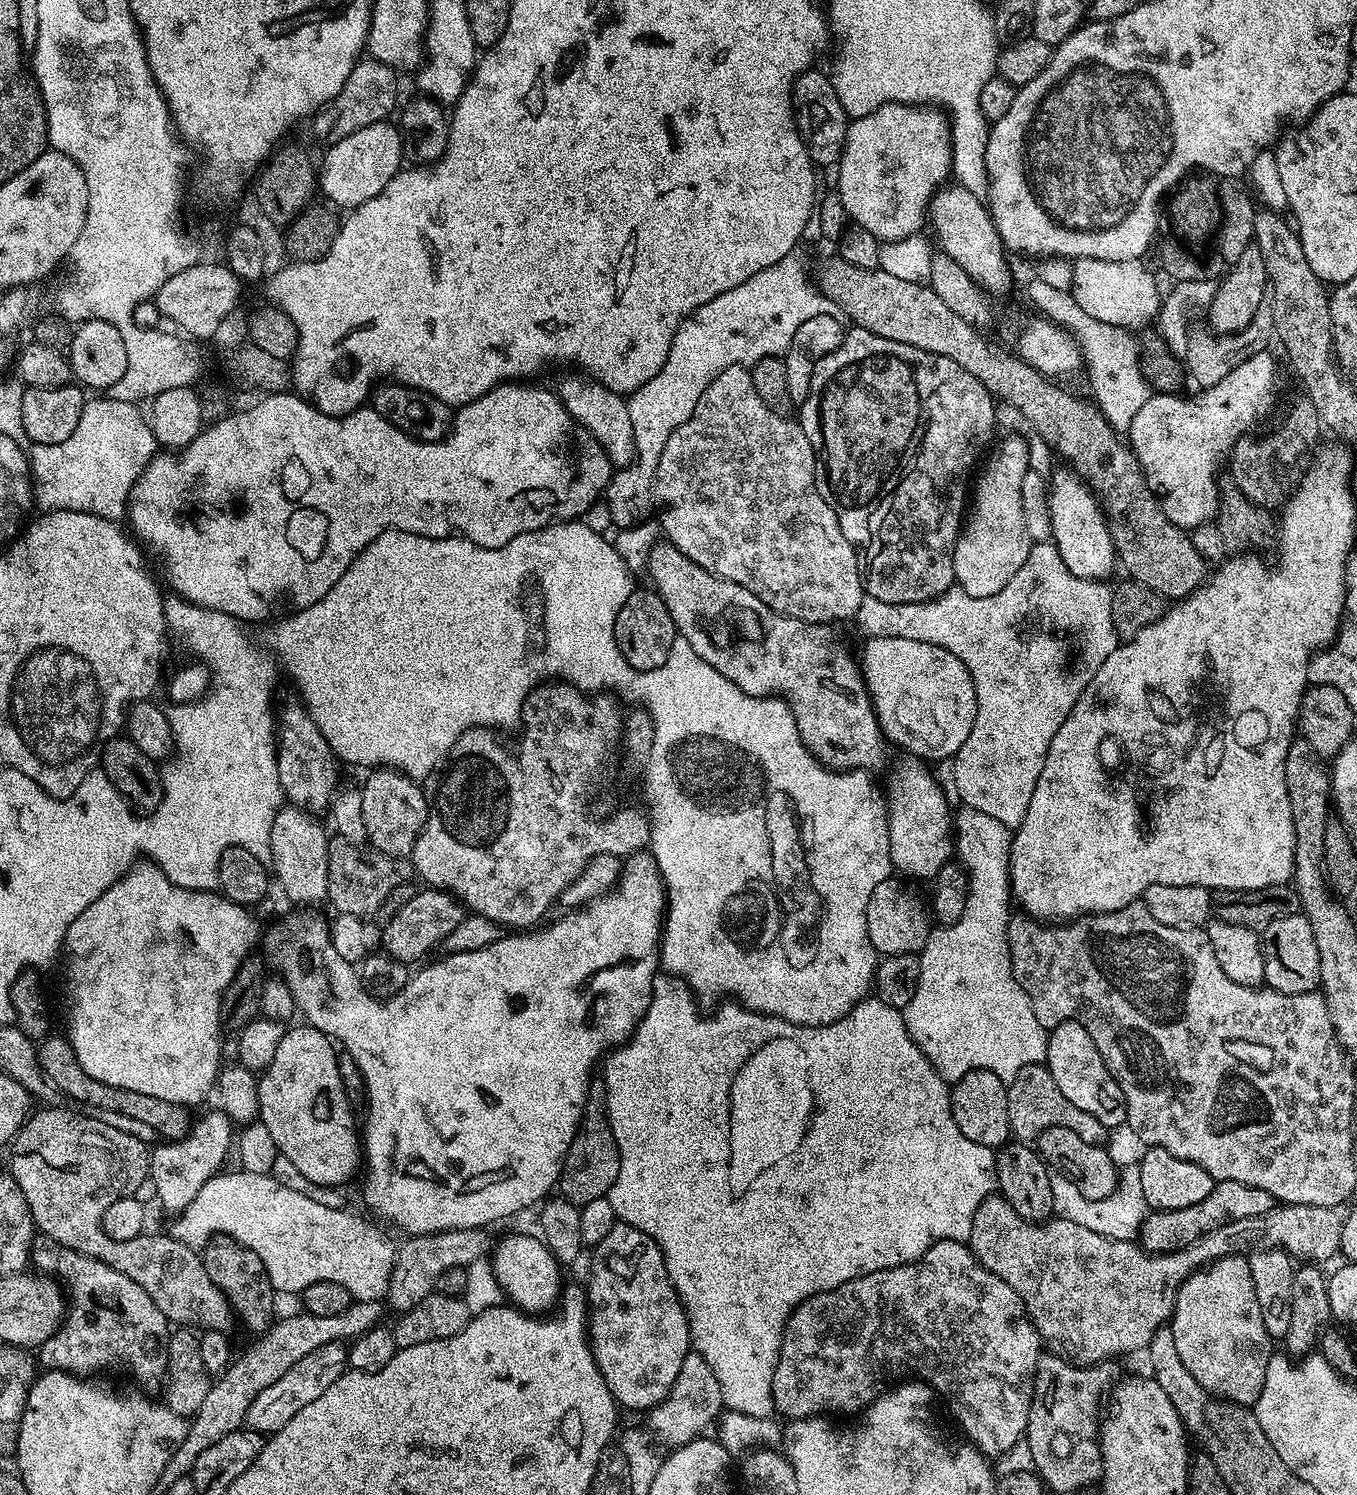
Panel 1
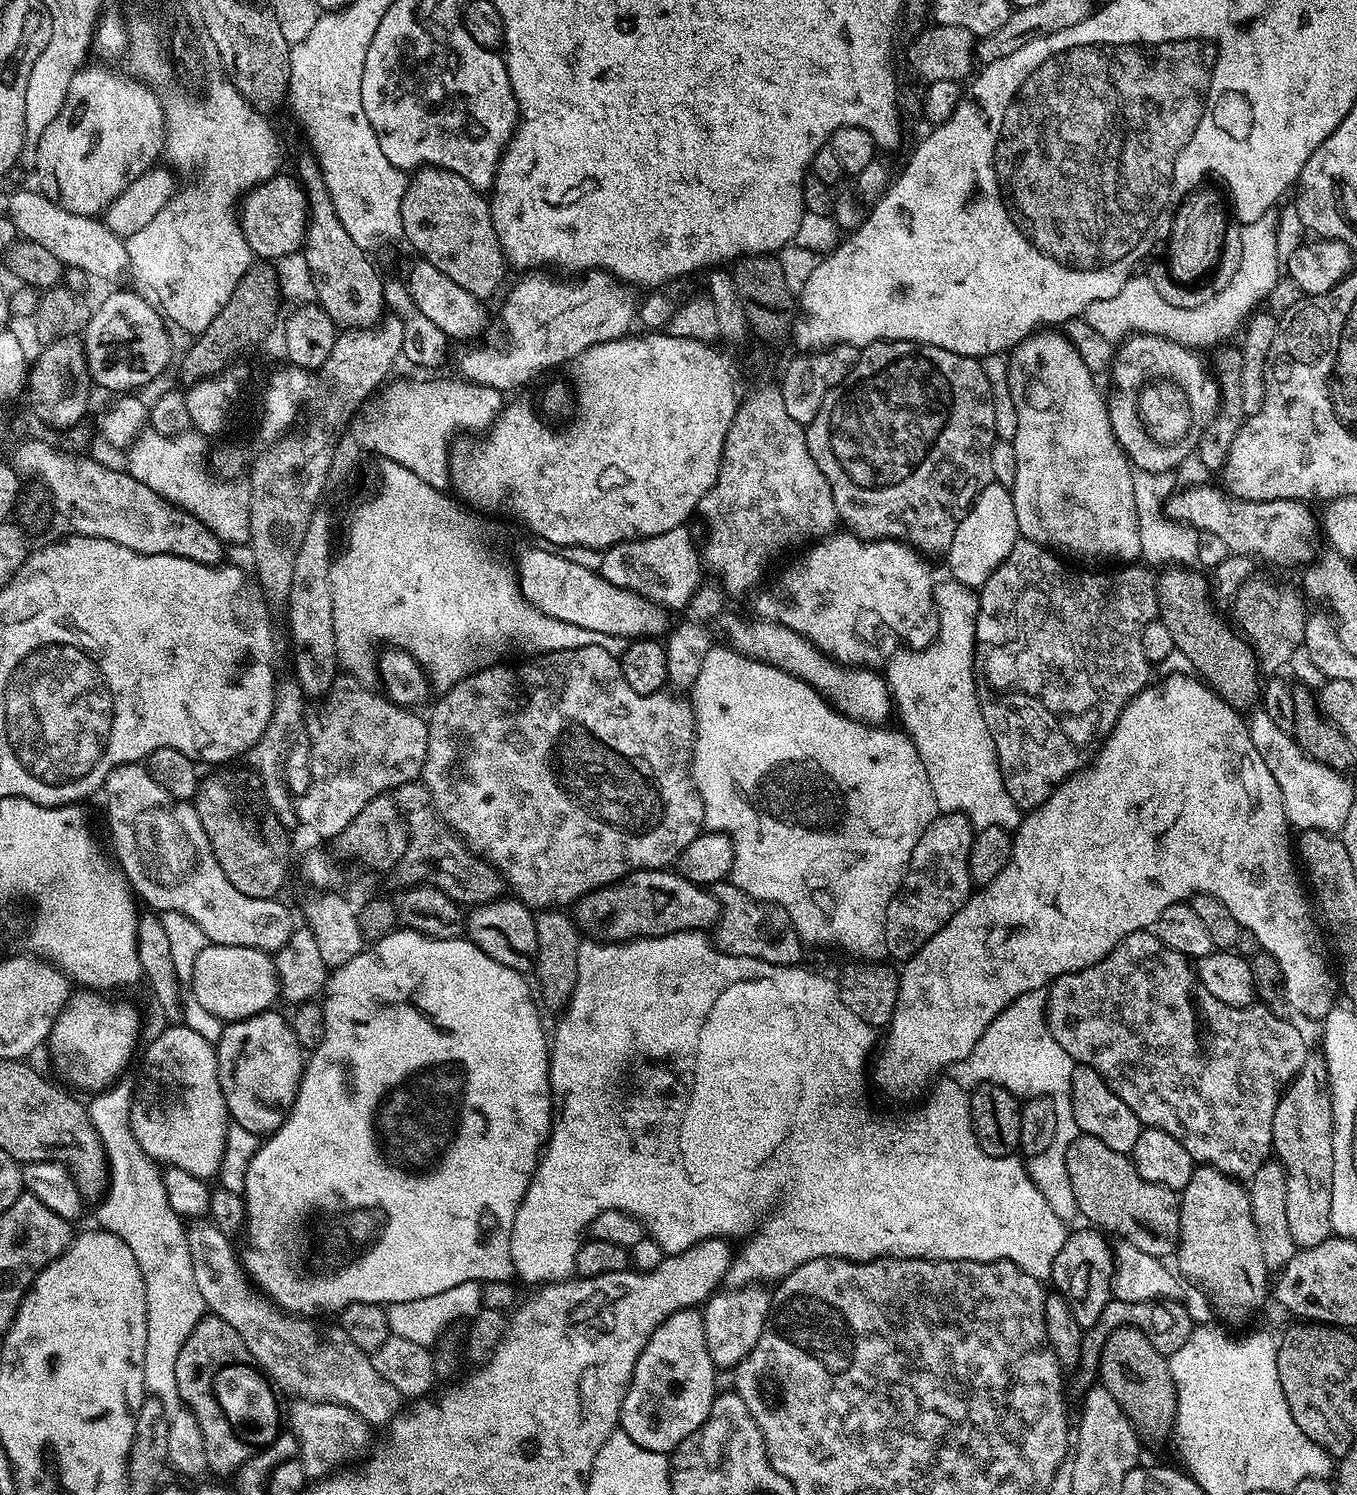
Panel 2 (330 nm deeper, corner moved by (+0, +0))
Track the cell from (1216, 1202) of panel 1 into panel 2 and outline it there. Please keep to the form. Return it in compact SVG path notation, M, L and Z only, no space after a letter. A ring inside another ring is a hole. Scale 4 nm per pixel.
M1084 1226L1081 1232L1073 1231L1062 1246L1050 1277L1053 1289L1059 1290L1068 1301L1074 1318L1080 1327L1087 1330L1100 1321L1102 1310L1112 1296L1112 1274L1114 1271L1114 1248L1103 1231Z

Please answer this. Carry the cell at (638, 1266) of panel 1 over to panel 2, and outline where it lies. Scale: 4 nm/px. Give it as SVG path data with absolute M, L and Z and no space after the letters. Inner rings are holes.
M683 1308L670 1314L640 1351L622 1402L619 1427L646 1450L675 1452L682 1441L706 1422L718 1395L716 1375L718 1369L706 1350L703 1311Z

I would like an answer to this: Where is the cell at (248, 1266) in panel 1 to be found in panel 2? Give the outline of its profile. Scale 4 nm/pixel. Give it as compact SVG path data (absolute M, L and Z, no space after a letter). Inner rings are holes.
M204 1314L197 1319L194 1330L190 1334L190 1338L186 1338L182 1350L178 1350L178 1362L174 1362L176 1395L181 1401L185 1400L183 1403L197 1419L197 1424L204 1436L204 1456L208 1468L212 1472L216 1471L220 1476L230 1475L229 1477L231 1477L233 1474L239 1473L243 1462L238 1458L240 1444L230 1436L228 1426L224 1424L216 1404L210 1400L208 1386L214 1386L218 1382L218 1376L220 1376L218 1366L232 1362L238 1368L240 1364L246 1364L251 1356L250 1350L246 1350L242 1338L238 1334L238 1330L234 1330L234 1326L230 1326L230 1322L222 1322L222 1318Z

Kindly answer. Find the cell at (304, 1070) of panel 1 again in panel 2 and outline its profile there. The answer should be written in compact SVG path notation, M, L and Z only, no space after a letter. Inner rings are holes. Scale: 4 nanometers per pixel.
M267 1010L254 1014L251 1019L225 1023L221 1038L214 1045L220 1089L226 1098L231 1123L257 1134L271 1134L284 1121L288 1111L292 1109L294 1093L300 1089L302 1075L302 1049L293 1041L291 1027L286 1026L285 1021L283 1024L276 1020L273 1012Z

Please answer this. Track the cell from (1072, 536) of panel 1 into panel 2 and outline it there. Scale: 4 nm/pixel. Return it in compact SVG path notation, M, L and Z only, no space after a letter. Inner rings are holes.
M1037 330L1032 335L1011 349L1007 357L1007 378L1009 392L1013 396L1014 408L1017 410L1017 433L1012 438L1014 454L1018 454L1018 474L1014 474L1014 486L1010 490L1014 502L1014 514L1018 518L1018 530L1021 537L1035 544L1041 544L1049 550L1065 548L1076 556L1085 556L1088 560L1124 560L1120 562L1136 562L1141 559L1140 539L1138 538L1138 514L1134 506L1133 467L1128 455L1120 449L1114 438L1114 430L1110 426L1108 406L1105 393L1100 393L1096 385L1097 377L1092 373L1078 354L1078 350L1060 330Z

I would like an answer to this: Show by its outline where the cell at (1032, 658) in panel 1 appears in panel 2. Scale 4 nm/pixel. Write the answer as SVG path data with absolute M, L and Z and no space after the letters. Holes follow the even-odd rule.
M944 582L939 587L944 591L944 620L940 623L940 629L944 632L944 672L930 668L926 670L924 660L914 660L918 658L918 650L912 650L912 660L902 660L902 664L898 662L898 650L893 651L886 660L886 679L892 693L894 708L898 716L900 712L900 720L904 723L903 731L914 742L926 766L937 809L940 812L962 813L976 830L992 826L1015 830L1020 825L1022 812L1012 801L1004 785L1004 775L1000 772L996 747L982 718L980 696L976 692L976 615L980 609L980 602L977 593L963 584Z

